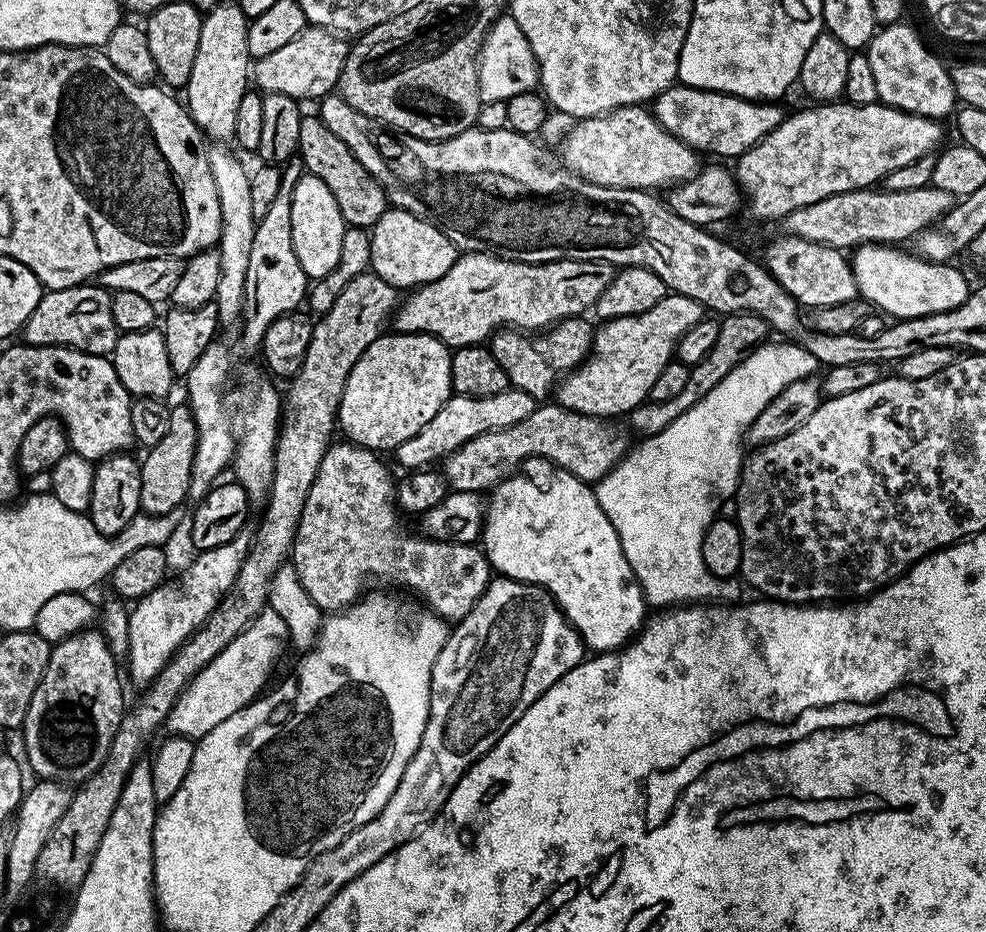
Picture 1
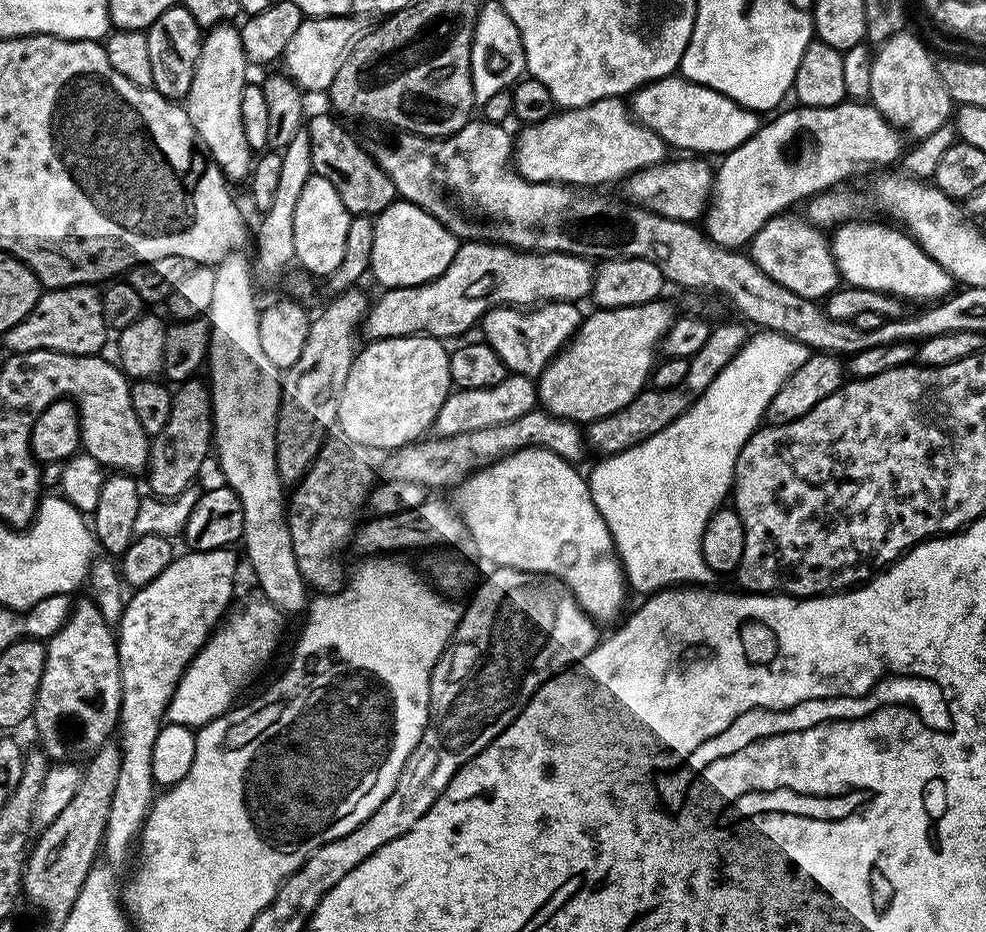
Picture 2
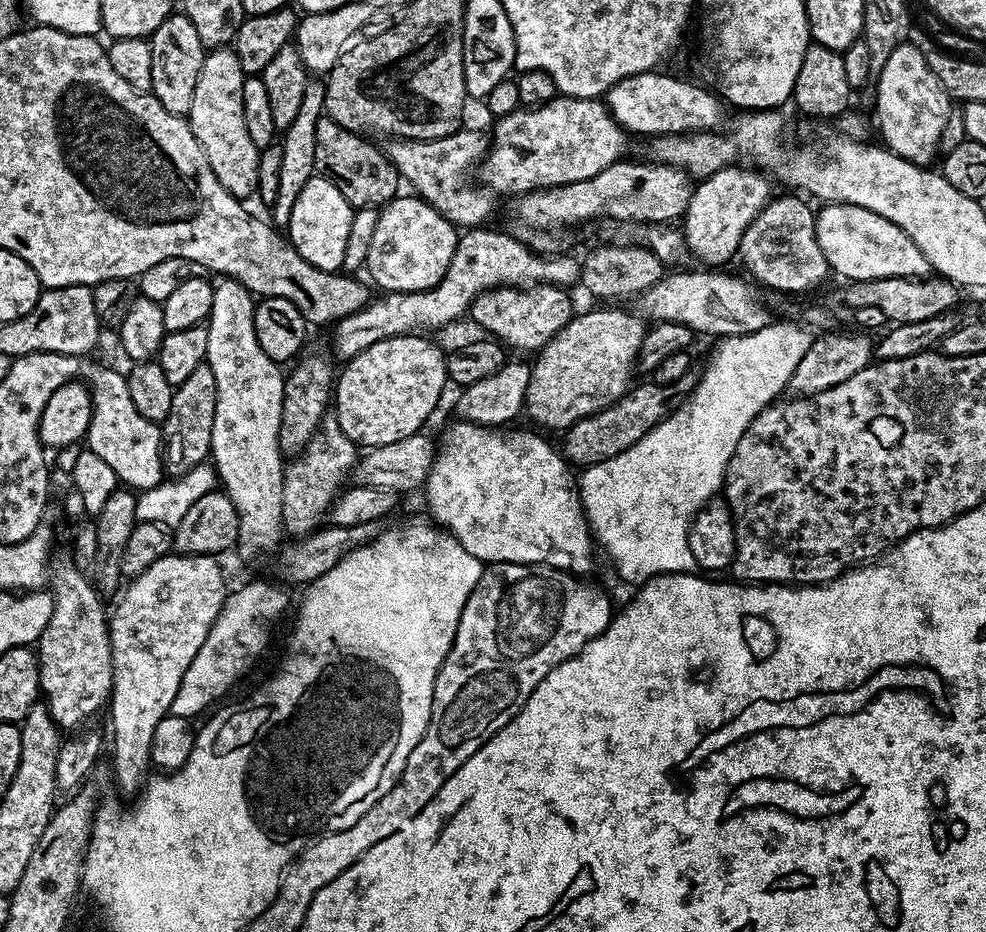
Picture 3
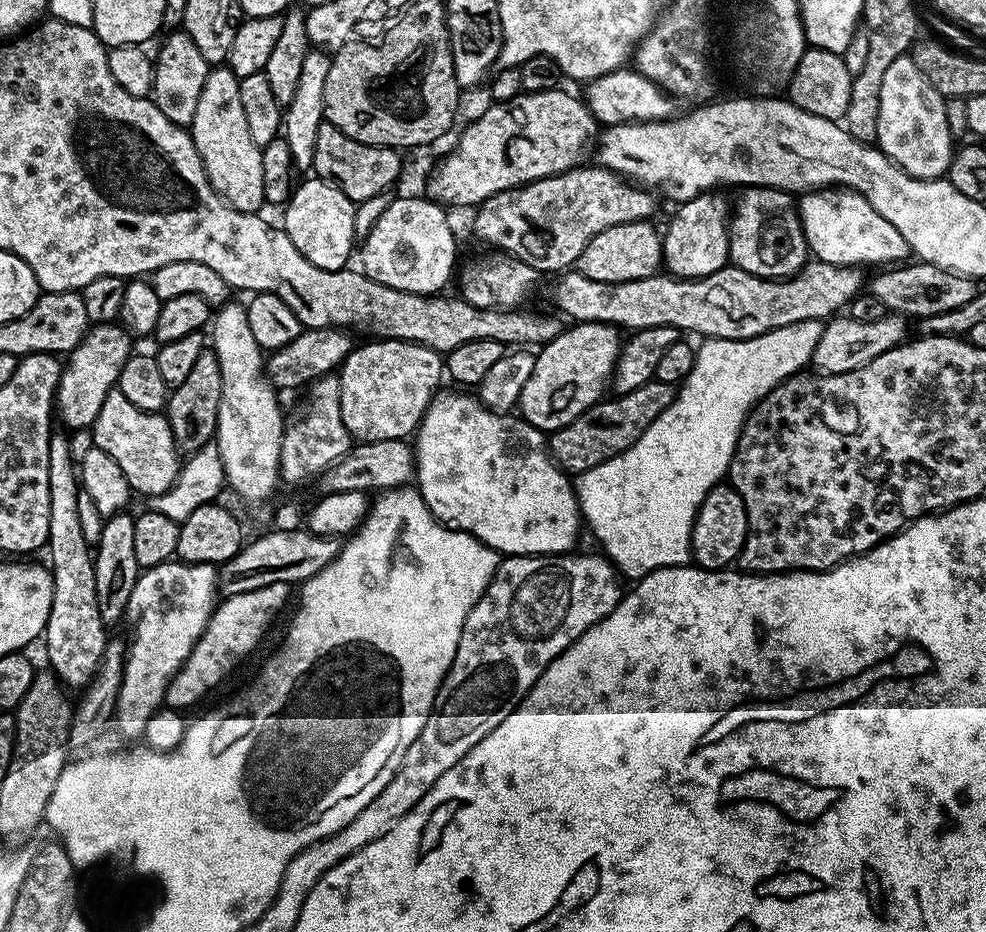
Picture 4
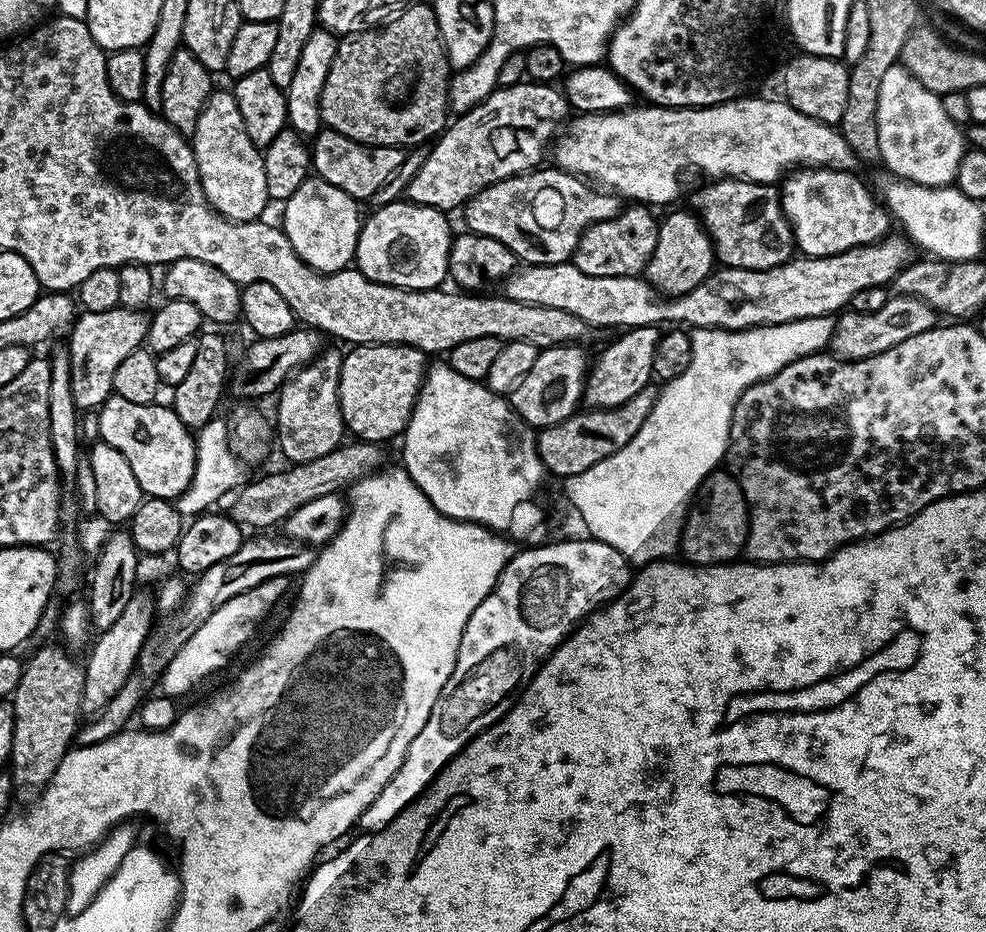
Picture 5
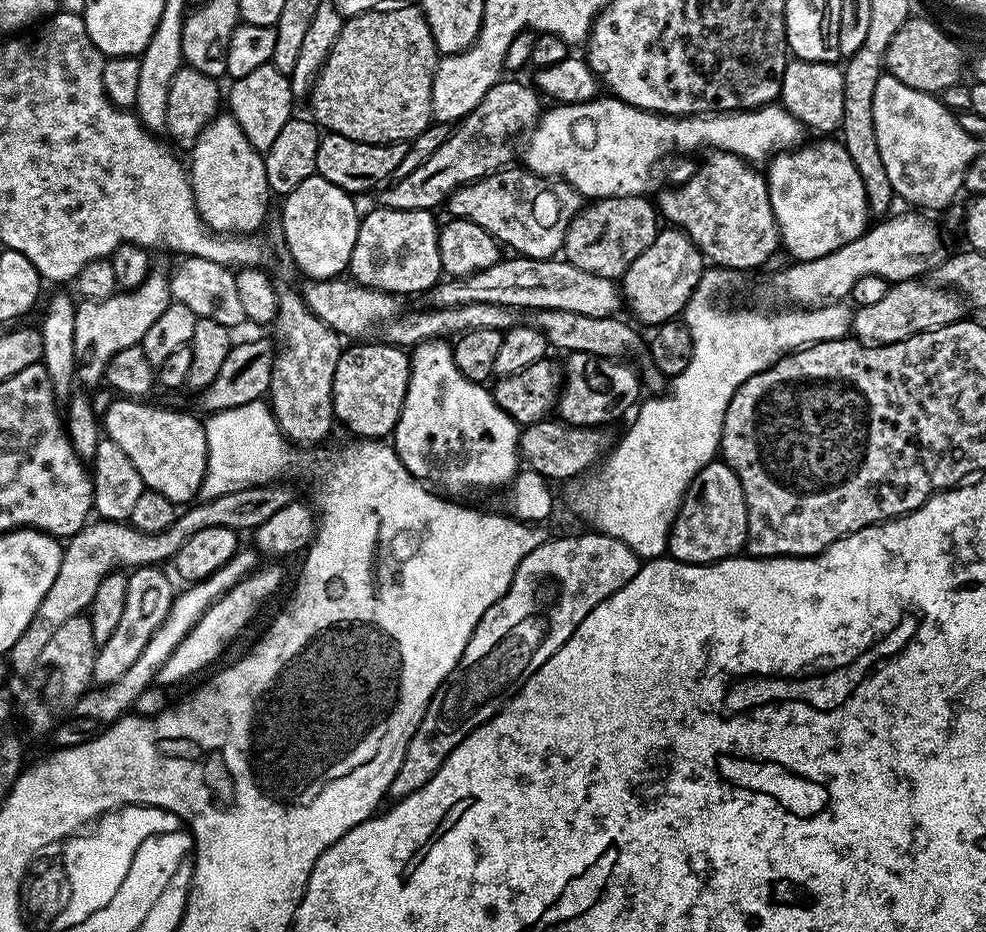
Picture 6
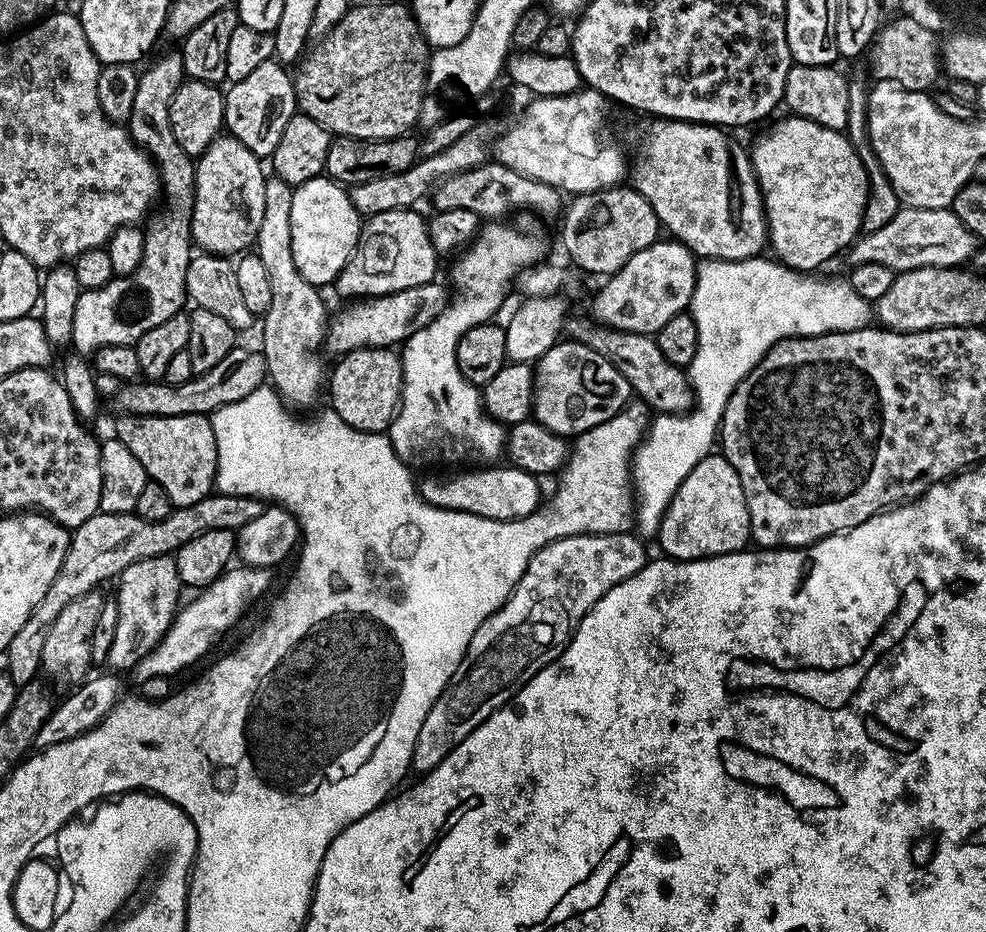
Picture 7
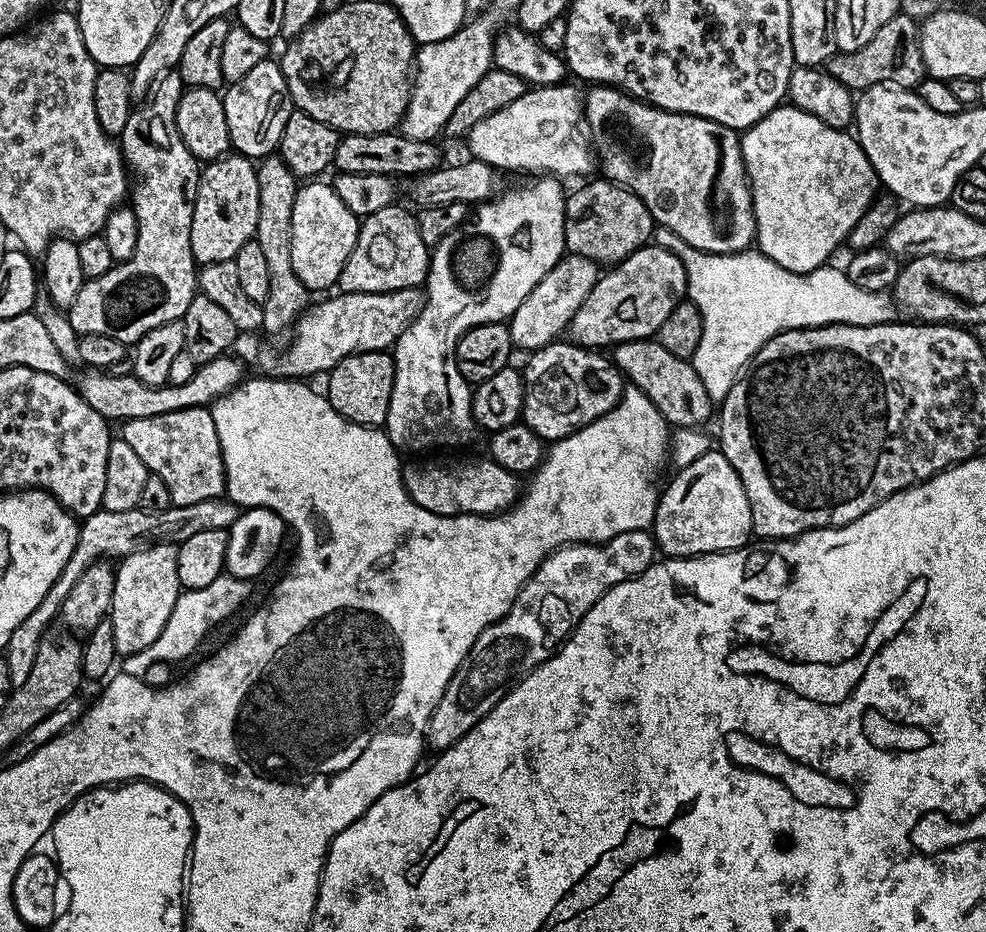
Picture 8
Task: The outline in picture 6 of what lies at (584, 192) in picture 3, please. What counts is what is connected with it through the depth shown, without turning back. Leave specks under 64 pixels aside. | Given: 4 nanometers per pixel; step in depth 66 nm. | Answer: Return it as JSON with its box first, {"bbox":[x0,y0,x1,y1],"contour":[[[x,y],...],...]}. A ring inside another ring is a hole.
{"bbox":[446,166,582,260],"contour":[[[505,166],[498,172],[491,172],[480,180],[464,184],[454,190],[446,201],[448,216],[457,220],[469,220],[482,230],[489,232],[501,245],[509,244],[513,253],[529,256],[535,260],[551,260],[563,249],[566,230],[582,207],[582,197],[568,183],[551,176],[539,176],[537,172],[528,171],[527,167]]]}

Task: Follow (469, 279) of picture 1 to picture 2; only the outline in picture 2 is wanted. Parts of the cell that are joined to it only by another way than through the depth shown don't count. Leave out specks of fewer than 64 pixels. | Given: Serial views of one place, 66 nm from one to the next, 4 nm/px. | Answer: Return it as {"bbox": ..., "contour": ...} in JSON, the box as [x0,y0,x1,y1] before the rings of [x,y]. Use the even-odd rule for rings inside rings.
{"bbox":[362,240,596,341],"contour":[[[482,240],[461,243],[456,249],[450,266],[438,278],[418,286],[390,288],[381,291],[381,296],[371,303],[362,325],[363,335],[369,341],[398,338],[399,336],[460,336],[475,329],[490,308],[505,306],[539,306],[554,300],[580,302],[592,290],[596,268],[591,259],[571,256],[565,252],[521,252],[503,244],[489,244]]]}

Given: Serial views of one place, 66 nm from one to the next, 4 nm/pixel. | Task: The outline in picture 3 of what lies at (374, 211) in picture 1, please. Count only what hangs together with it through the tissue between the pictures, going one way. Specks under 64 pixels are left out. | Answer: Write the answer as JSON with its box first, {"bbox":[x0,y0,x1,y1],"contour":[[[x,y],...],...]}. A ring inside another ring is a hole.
{"bbox":[314,118,402,209],"contour":[[[321,118],[318,131],[314,133],[314,162],[316,175],[325,176],[338,190],[342,190],[342,198],[351,204],[353,209],[383,206],[397,195],[402,181],[400,172],[388,158],[383,147],[375,148],[371,139],[338,126],[338,122]]]}

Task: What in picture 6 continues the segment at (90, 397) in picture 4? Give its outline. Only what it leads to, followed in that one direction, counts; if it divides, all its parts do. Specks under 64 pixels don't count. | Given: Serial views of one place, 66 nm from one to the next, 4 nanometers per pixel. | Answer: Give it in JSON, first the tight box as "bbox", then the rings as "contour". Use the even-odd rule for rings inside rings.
{"bbox":[74,271,173,384],"contour":[[[153,271],[137,288],[117,290],[113,296],[105,300],[86,300],[77,303],[76,317],[74,318],[74,358],[76,359],[76,380],[84,384],[100,384],[104,378],[104,371],[114,358],[122,350],[139,344],[143,340],[146,330],[162,315],[162,310],[173,303],[172,290],[169,284],[169,277],[160,272]]]}

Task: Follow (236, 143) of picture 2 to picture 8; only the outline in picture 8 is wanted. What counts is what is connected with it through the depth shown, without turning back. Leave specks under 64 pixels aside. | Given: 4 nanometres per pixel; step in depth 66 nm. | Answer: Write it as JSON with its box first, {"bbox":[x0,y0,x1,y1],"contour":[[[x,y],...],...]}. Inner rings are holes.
{"bbox":[190,154,258,265],"contour":[[[229,154],[203,165],[190,222],[190,250],[197,265],[235,260],[258,226],[257,165],[247,156]]]}

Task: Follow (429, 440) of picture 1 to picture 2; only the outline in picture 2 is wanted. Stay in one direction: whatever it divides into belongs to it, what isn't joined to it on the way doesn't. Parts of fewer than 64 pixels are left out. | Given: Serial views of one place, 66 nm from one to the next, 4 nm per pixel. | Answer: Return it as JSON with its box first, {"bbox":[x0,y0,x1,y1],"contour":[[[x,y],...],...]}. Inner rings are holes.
{"bbox":[434,374,537,436],"contour":[[[509,374],[498,386],[486,386],[482,390],[449,391],[446,402],[442,402],[442,410],[438,410],[434,432],[439,436],[457,436],[470,430],[486,430],[486,426],[498,426],[502,422],[514,422],[514,418],[522,418],[522,414],[533,411],[537,407],[536,380],[531,376]]]}

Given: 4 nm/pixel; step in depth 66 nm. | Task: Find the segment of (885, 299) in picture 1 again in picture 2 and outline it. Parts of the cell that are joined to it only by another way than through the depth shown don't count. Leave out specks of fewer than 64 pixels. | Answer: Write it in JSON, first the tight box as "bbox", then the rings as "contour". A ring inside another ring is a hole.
{"bbox":[830,222,954,302],"contour":[[[845,222],[830,236],[832,257],[836,259],[836,268],[845,285],[888,292],[905,302],[939,302],[953,291],[954,281],[950,273],[926,255],[907,231],[899,227],[887,228],[884,224],[856,223]]]}

